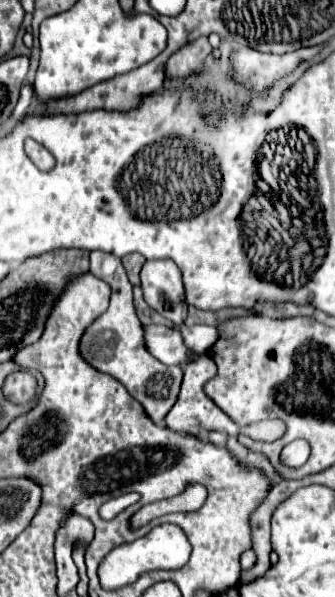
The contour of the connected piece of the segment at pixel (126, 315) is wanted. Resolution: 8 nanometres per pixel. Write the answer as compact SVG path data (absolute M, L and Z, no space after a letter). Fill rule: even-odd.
M91 252L91 272L97 278L111 284L113 294L111 294L109 308L83 334L83 346L81 346L83 356L99 372L105 372L113 376L117 382L121 382L127 388L127 392L137 402L141 402L145 414L149 414L149 418L161 426L165 414L171 410L171 406L179 396L183 370L179 366L165 366L147 352L141 336L143 334L141 322L133 308L133 292L131 292L133 286L127 280L121 258L117 258L115 254Z

